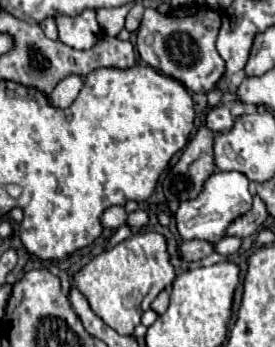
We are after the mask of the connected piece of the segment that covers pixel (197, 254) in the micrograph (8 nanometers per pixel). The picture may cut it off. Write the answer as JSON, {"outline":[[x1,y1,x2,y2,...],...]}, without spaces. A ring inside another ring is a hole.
{"outline":[[204,240,180,242,180,254,186,262,200,262,206,256,210,256,212,252,214,252,214,246,210,242,204,242]]}

